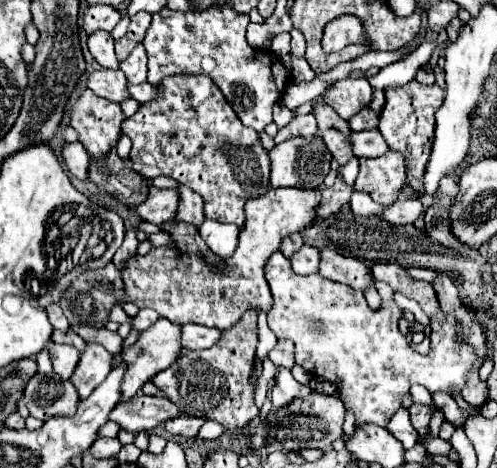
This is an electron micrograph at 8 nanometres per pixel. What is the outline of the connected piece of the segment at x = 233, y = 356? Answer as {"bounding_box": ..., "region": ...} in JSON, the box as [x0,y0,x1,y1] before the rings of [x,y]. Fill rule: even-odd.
{"bounding_box":[152,311,260,431],"region":[[[246,311],[242,319],[224,331],[222,339],[206,351],[182,349],[176,363],[152,377],[152,383],[166,393],[170,401],[182,407],[184,415],[202,417],[220,423],[226,431],[236,431],[260,415],[254,403],[254,389],[248,383],[258,345],[256,311]]]}

